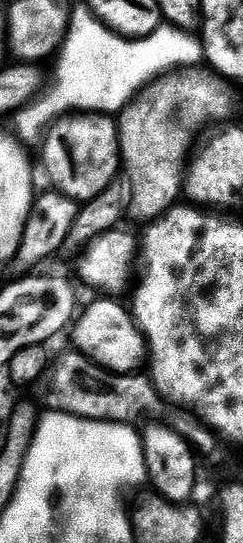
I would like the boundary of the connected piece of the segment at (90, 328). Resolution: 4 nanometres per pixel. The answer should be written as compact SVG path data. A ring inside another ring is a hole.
M99 297L96 303L89 304L84 311L82 308L81 314L74 320L74 331L74 350L99 367L104 367L106 371L112 371L114 375L138 372L142 368L139 366L148 362L147 340L135 323L134 314L128 308L126 311L114 298Z

